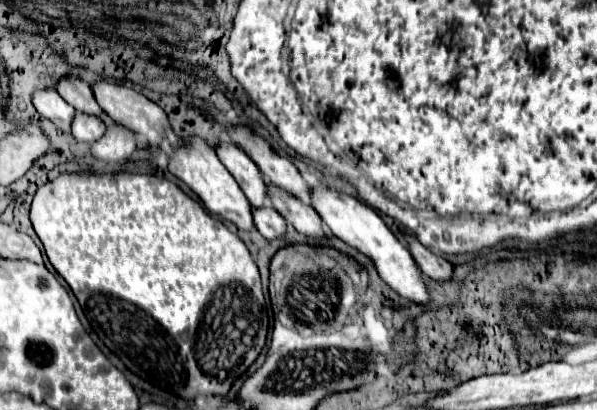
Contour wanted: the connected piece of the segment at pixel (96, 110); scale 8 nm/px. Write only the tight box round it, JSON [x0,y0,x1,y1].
[57,78,115,128]

